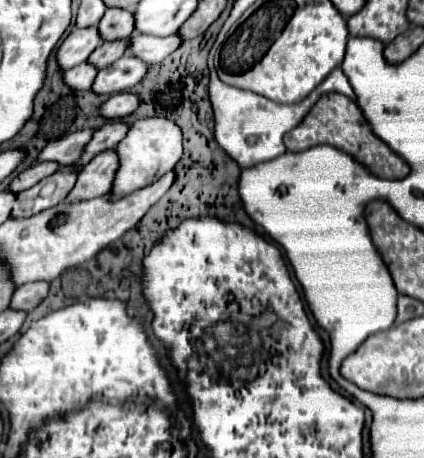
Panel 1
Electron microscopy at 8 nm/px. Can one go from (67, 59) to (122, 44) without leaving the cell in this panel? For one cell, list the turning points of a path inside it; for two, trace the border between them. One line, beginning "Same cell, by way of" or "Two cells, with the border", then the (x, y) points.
Two cells, with the border (88, 60), (88, 57), (90, 57), (90, 55), (103, 43), (103, 41)

